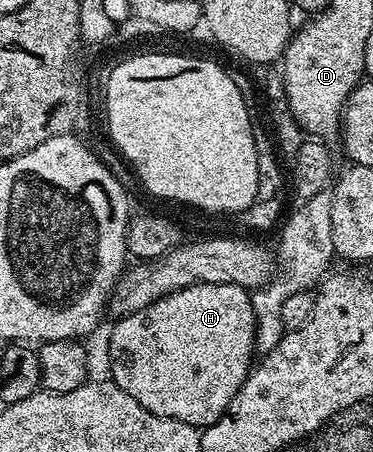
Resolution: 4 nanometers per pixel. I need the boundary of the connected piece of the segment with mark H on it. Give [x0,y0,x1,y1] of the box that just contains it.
[109,285,256,427]

